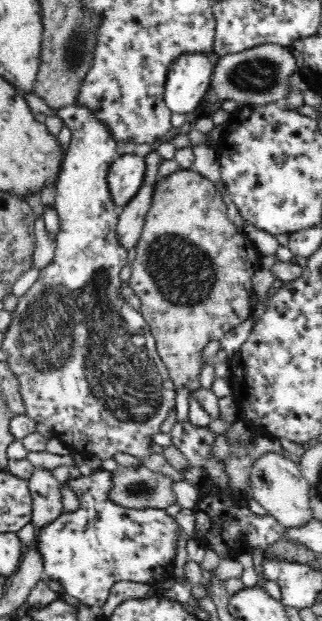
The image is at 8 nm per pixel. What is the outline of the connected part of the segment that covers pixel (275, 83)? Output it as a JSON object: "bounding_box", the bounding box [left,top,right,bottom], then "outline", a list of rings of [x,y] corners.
{"bounding_box":[197,44,298,113],"outline":[[[260,44],[247,51],[228,55],[221,59],[214,59],[215,68],[211,81],[211,88],[205,96],[201,106],[197,108],[199,113],[203,105],[210,106],[217,98],[227,100],[233,98],[240,106],[248,106],[254,103],[261,106],[269,103],[277,103],[285,108],[285,96],[287,96],[287,80],[291,73],[298,72],[295,56],[290,48],[280,44]]]}

